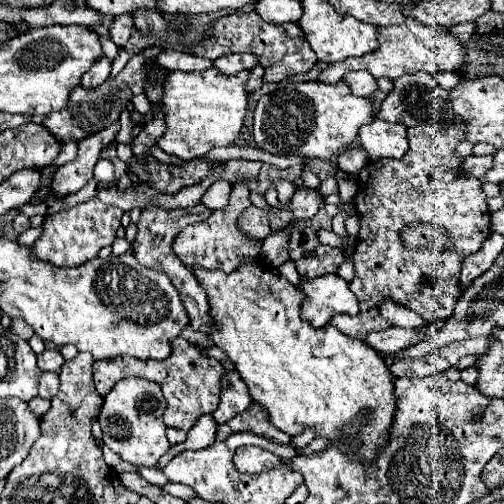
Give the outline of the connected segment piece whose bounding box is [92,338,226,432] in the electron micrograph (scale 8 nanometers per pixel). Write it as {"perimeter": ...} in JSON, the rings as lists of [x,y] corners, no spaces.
{"perimeter":[[[176,338],[176,340],[172,340],[172,352],[170,352],[168,360],[156,362],[156,360],[136,360],[136,358],[128,358],[128,356],[112,358],[112,360],[98,360],[98,362],[94,362],[94,368],[92,368],[92,380],[94,380],[94,386],[100,392],[100,396],[106,396],[110,392],[110,388],[126,376],[138,376],[138,378],[158,382],[162,388],[162,394],[168,402],[166,414],[164,414],[164,424],[188,432],[200,416],[212,414],[218,408],[220,378],[224,372],[226,370],[222,368],[222,364],[218,360],[208,358],[202,350],[198,350],[184,338]]]}

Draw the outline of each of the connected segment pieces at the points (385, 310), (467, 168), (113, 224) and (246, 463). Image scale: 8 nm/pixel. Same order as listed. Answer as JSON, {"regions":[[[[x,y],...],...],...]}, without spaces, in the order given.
{"regions":[[[[384,300],[384,304],[380,304],[378,310],[380,310],[380,314],[382,314],[392,326],[418,328],[418,326],[424,324],[424,320],[422,320],[416,312],[404,308],[404,306],[400,306],[400,304],[392,302],[392,300]]],[[[468,156],[464,160],[464,164],[462,164],[462,168],[460,168],[458,174],[482,178],[492,166],[494,166],[494,158],[492,156]]],[[[92,198],[84,204],[78,204],[70,210],[62,210],[58,214],[46,216],[44,220],[44,234],[40,240],[32,244],[32,254],[40,260],[48,260],[54,266],[80,266],[92,260],[100,248],[112,246],[116,240],[116,230],[120,228],[122,210],[114,206],[102,204],[98,198]]],[[[240,446],[234,454],[234,464],[240,472],[260,474],[264,470],[276,468],[280,464],[280,458],[258,446]]]]}

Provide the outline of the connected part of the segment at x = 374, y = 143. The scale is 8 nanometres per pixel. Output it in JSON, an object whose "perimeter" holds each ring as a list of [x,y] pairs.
{"perimeter":[[[374,118],[370,124],[364,124],[364,128],[360,128],[360,142],[370,160],[402,158],[408,150],[406,126]]]}

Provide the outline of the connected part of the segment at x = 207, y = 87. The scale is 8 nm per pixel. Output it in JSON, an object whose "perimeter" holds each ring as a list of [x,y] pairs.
{"perimeter":[[[216,68],[204,72],[170,72],[166,76],[162,96],[166,130],[156,144],[166,154],[176,156],[184,162],[200,158],[216,146],[234,144],[242,130],[248,104],[248,94],[244,90],[246,80],[248,70],[242,70],[232,76],[226,76]]]}

